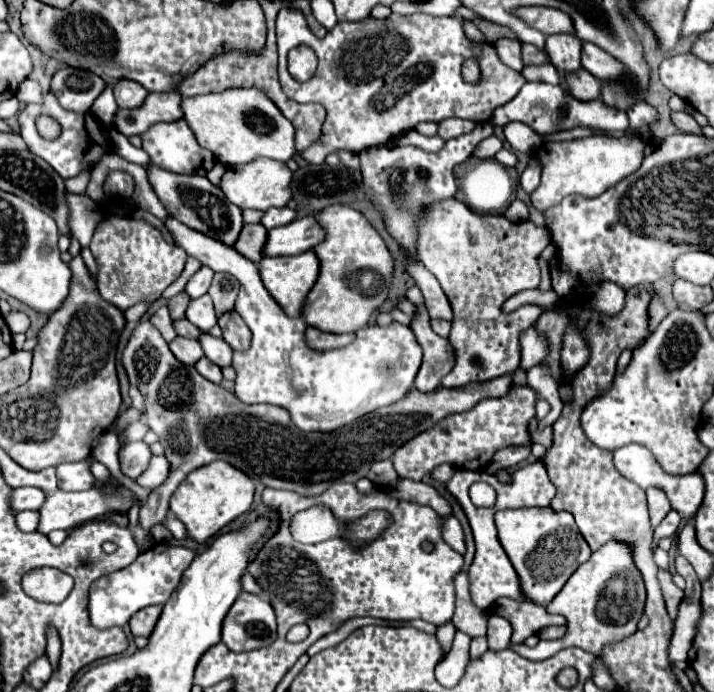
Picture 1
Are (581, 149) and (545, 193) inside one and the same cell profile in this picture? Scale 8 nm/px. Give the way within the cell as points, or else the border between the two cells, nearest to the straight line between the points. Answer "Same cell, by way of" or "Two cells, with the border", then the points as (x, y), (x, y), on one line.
Same cell, by way of (561, 168)

